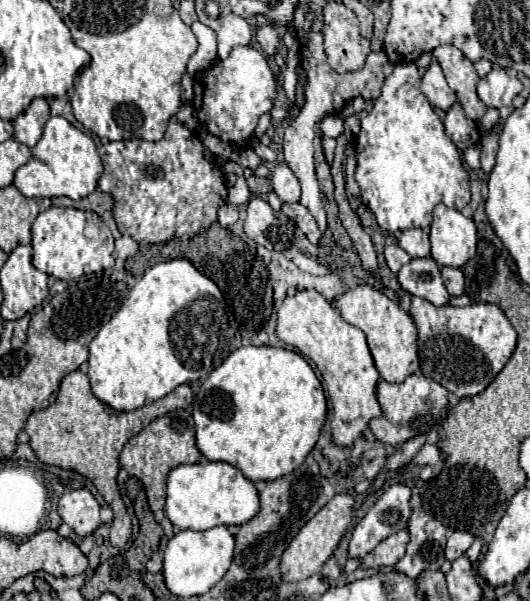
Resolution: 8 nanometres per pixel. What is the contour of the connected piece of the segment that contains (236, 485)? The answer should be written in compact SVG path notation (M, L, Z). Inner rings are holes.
M196 462L190 466L176 466L166 480L166 504L164 504L164 512L168 516L168 520L178 526L180 530L210 530L214 526L230 526L230 524L244 524L248 520L252 520L258 514L260 502L258 502L258 492L254 488L254 484L244 478L244 474L230 466L228 462Z

